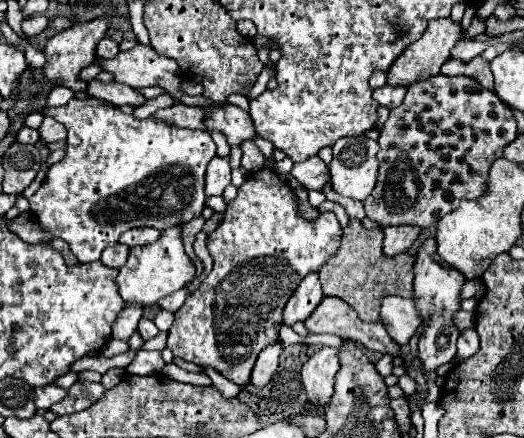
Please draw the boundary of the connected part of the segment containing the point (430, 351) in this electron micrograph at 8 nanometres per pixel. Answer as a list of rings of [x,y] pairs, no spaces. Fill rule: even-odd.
[[[428,237],[420,245],[420,249],[416,253],[416,261],[414,261],[414,305],[422,317],[422,323],[428,321],[428,327],[418,337],[418,359],[422,361],[424,375],[428,381],[428,394],[424,403],[439,400],[441,391],[434,383],[436,381],[434,371],[442,363],[452,361],[456,355],[456,339],[458,339],[460,331],[454,323],[454,315],[456,315],[456,311],[460,311],[460,291],[462,291],[462,285],[466,281],[466,277],[458,269],[440,265],[434,259],[434,255],[436,255],[436,239]]]

